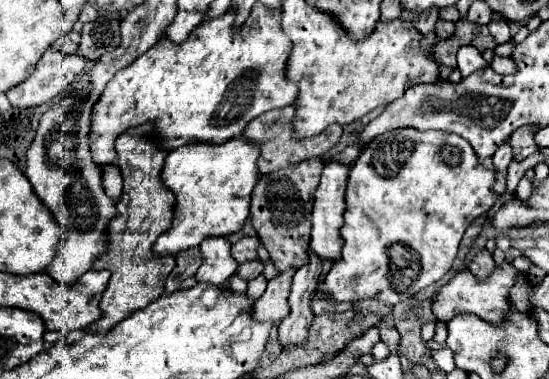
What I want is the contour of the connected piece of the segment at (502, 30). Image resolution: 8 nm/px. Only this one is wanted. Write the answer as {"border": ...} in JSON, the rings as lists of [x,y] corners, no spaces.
{"border":[[[492,20],[487,24],[487,28],[489,28],[490,34],[497,40],[497,44],[503,44],[503,42],[507,42],[509,38],[511,38],[511,34],[509,34],[509,24],[505,22],[505,20]]]}

